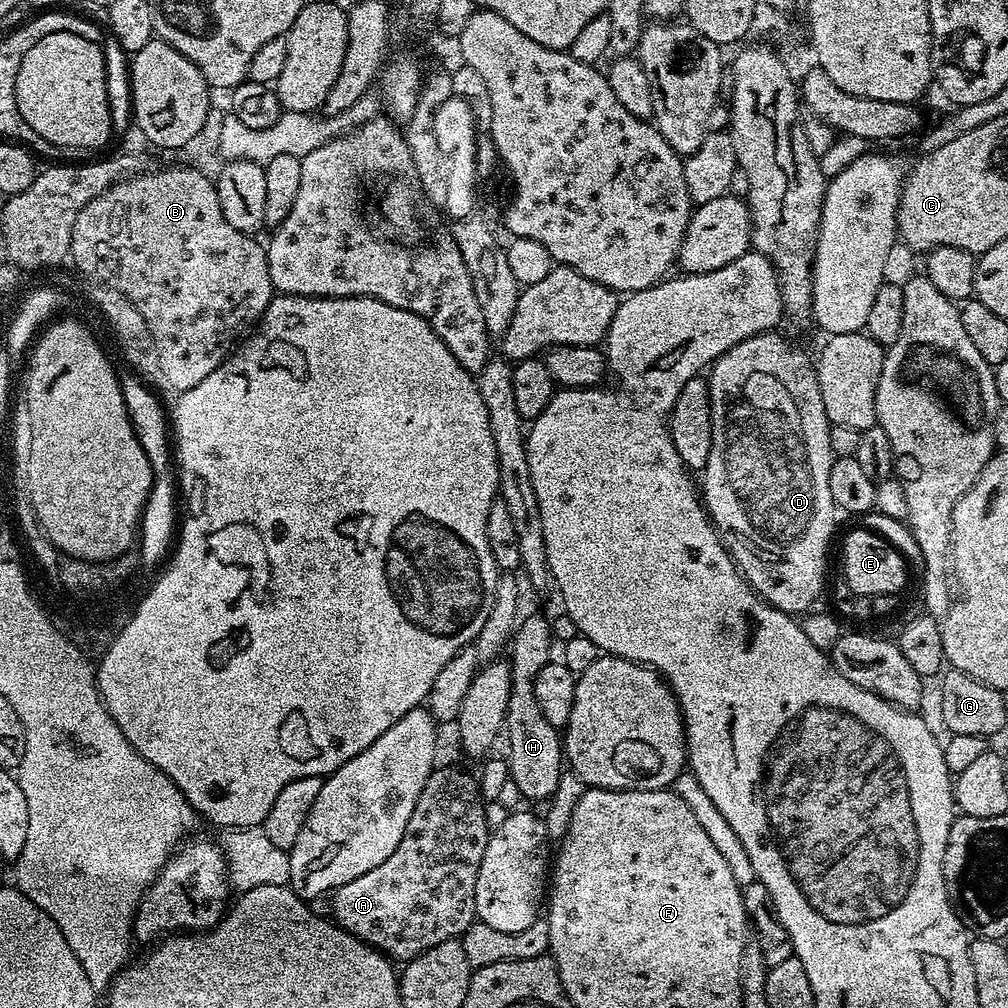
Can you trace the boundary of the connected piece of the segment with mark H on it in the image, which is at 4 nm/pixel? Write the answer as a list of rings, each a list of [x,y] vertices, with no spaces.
[[[528,616],[516,625],[510,641],[510,702],[506,706],[506,740],[508,736],[508,774],[511,783],[528,800],[544,800],[556,792],[560,784],[560,764],[562,768],[562,736],[538,707],[538,698],[534,695],[534,678],[538,678],[538,670],[553,659],[552,626],[549,617]]]

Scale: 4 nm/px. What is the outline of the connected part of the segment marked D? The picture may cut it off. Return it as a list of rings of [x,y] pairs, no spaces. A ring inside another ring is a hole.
[[[773,330],[771,332],[763,332],[754,338],[746,338],[742,342],[738,342],[738,346],[734,346],[730,350],[726,350],[726,354],[722,354],[710,365],[710,371],[707,373],[706,379],[708,381],[708,402],[712,405],[712,445],[710,446],[710,454],[706,466],[702,469],[702,476],[704,476],[704,488],[702,484],[702,503],[717,529],[722,533],[722,539],[729,552],[732,553],[732,558],[736,562],[737,568],[740,569],[745,580],[751,584],[756,593],[768,603],[774,605],[778,610],[789,614],[804,614],[813,607],[812,604],[820,596],[820,591],[824,588],[824,571],[828,568],[828,543],[832,540],[832,527],[836,524],[836,516],[838,517],[838,509],[832,503],[830,498],[830,466],[834,459],[832,451],[830,450],[830,425],[828,422],[828,415],[826,414],[826,406],[822,406],[822,390],[818,390],[818,378],[816,377],[816,366],[813,357],[807,356],[802,349],[796,344],[791,344],[784,336],[779,336],[779,331]]]

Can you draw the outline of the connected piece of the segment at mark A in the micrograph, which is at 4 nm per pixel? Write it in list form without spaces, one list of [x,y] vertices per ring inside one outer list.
[[[441,766],[435,767],[428,776],[394,854],[390,854],[382,866],[366,870],[362,878],[346,882],[330,896],[330,916],[334,923],[396,962],[407,962],[430,946],[463,937],[476,920],[478,870],[481,869],[491,830],[486,824],[484,804],[477,799],[479,785],[475,775],[454,766]]]

